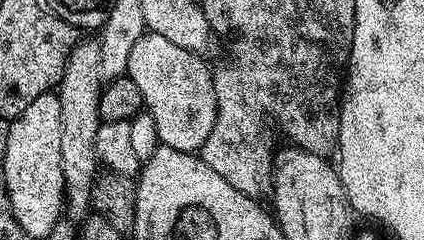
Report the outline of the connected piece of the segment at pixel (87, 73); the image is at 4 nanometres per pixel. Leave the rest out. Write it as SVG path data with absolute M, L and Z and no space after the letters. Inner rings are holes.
M79 40L64 69L64 75L56 86L60 99L60 171L64 171L66 195L64 209L77 219L91 212L94 181L100 172L100 162L96 151L96 131L103 121L100 119L100 95L103 80L100 71L101 40Z

